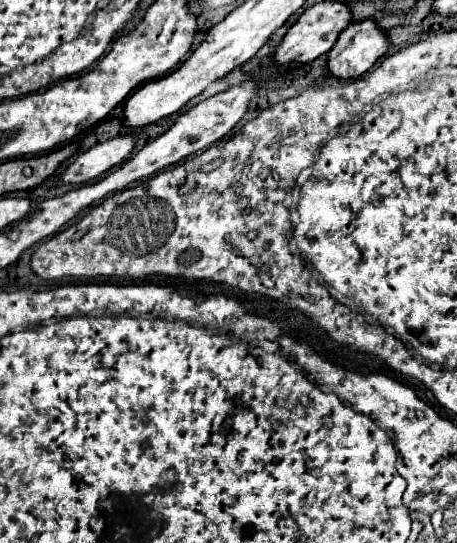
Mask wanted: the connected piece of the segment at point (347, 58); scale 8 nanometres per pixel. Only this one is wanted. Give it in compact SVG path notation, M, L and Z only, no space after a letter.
M374 18L352 22L328 52L328 70L336 78L362 76L390 48L386 30L378 30Z

